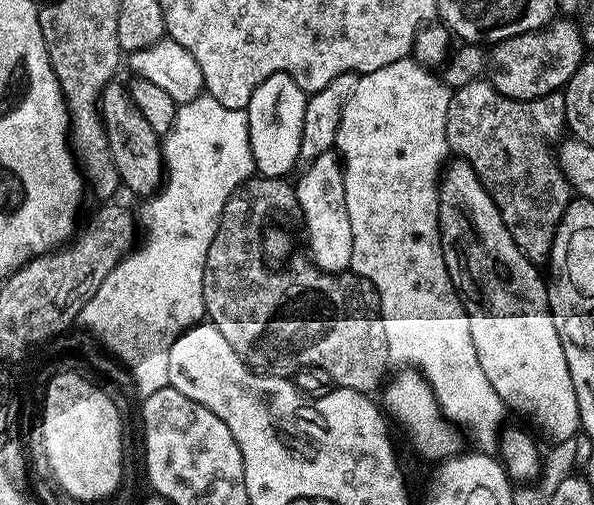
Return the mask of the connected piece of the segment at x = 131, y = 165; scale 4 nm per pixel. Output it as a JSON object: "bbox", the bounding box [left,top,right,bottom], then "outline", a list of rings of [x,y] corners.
{"bbox":[100,81,166,197],"outline":[[[113,81],[106,84],[104,92],[100,94],[100,115],[104,118],[106,137],[110,141],[110,157],[114,157],[121,184],[125,188],[129,187],[139,197],[156,194],[166,174],[162,139],[154,133],[154,129],[150,129],[146,117],[138,113],[123,82],[120,84],[120,81]]]}

